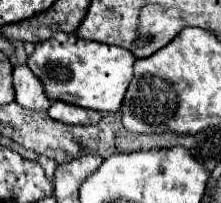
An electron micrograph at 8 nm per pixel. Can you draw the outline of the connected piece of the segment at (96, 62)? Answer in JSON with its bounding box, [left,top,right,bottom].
[27,31,135,113]

